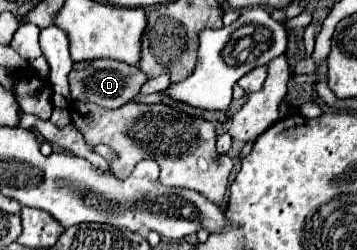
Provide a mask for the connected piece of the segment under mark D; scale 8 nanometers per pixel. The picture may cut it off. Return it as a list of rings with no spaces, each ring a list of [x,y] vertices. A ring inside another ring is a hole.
[[[92,60],[92,62],[80,62],[70,72],[70,94],[72,100],[78,102],[94,102],[102,108],[120,108],[122,104],[130,102],[142,88],[142,84],[148,80],[144,72],[140,72],[136,66],[118,62],[118,60]]]

